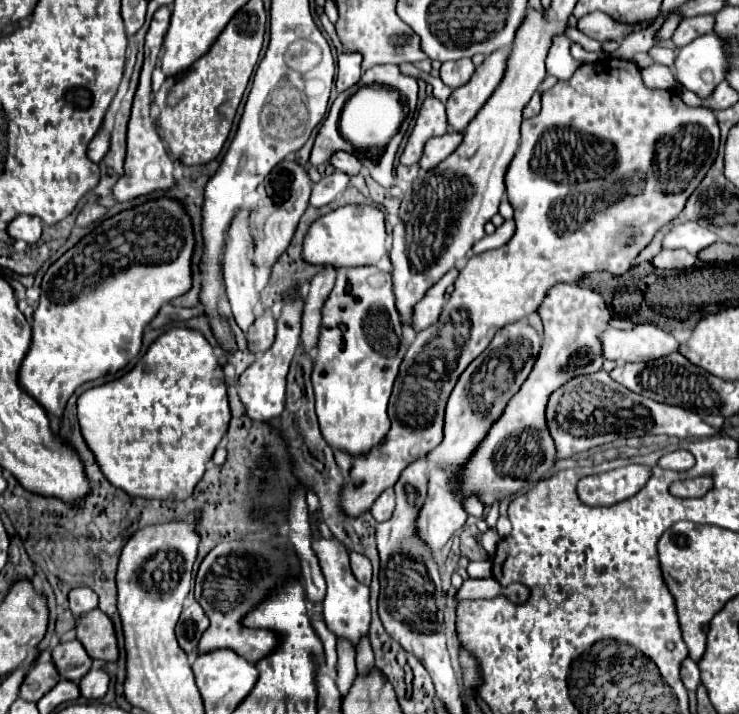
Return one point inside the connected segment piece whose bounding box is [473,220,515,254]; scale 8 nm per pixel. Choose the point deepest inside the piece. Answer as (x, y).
(503, 234)

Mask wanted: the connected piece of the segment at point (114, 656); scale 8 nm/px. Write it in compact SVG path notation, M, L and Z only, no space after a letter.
M93 610L77 620L77 640L85 646L91 658L101 658L105 662L119 660L115 626L101 610Z

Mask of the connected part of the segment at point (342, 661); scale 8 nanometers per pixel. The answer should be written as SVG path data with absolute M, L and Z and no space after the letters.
M337 638L337 688L341 694L347 694L355 676L355 648L349 640Z

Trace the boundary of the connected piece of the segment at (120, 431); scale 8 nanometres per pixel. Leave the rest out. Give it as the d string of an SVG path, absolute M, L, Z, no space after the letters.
M173 328L161 334L133 370L121 378L85 390L77 400L81 434L95 454L103 476L129 496L157 500L185 500L203 478L207 462L229 426L225 374L203 334L189 328Z

